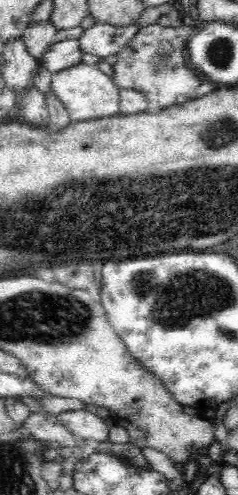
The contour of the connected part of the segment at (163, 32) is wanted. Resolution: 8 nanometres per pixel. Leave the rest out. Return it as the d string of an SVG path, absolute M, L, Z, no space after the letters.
M157 23L139 28L127 47L117 56L117 62L112 67L116 86L121 90L142 93L148 102L157 103L162 110L178 103L180 97L189 99L189 95L195 94L203 82L198 73L194 73L194 69L182 59L182 51L196 29L201 29L201 26L183 25L176 28Z

